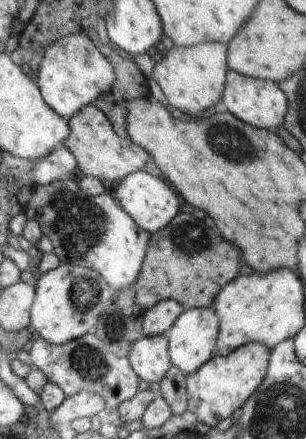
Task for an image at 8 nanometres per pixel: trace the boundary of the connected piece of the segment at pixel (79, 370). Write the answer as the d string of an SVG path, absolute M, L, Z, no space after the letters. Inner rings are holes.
M89 331L81 338L61 346L34 336L27 348L32 358L32 366L39 369L48 378L48 382L58 385L66 396L73 396L78 392L101 395L105 399L105 409L101 416L105 419L112 409L134 397L138 391L139 377L134 373L128 358L114 355L94 332Z

